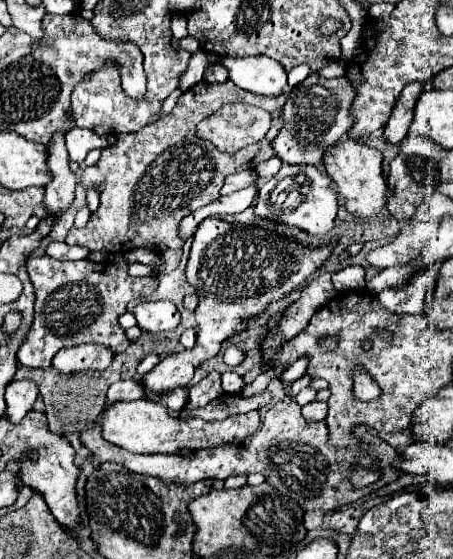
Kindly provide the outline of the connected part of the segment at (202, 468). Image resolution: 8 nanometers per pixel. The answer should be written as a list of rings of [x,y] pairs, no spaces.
[[[284,382],[284,392],[286,398],[278,404],[274,404],[264,418],[264,428],[260,428],[246,444],[224,444],[224,446],[216,446],[216,448],[204,448],[204,450],[196,450],[196,454],[192,458],[182,458],[178,454],[134,454],[128,452],[120,446],[114,446],[110,442],[106,442],[100,436],[100,426],[98,424],[90,424],[80,432],[80,442],[94,454],[100,458],[100,462],[116,462],[126,466],[132,472],[138,474],[154,474],[158,478],[176,482],[176,484],[192,484],[204,478],[228,478],[232,474],[252,474],[252,472],[262,472],[266,476],[266,480],[280,490],[282,494],[290,496],[292,500],[296,500],[300,504],[302,510],[312,512],[312,510],[320,510],[320,512],[334,512],[342,506],[348,506],[360,498],[364,498],[366,494],[394,482],[402,472],[392,468],[390,464],[398,458],[396,450],[392,446],[388,446],[382,438],[378,438],[374,432],[370,432],[366,426],[356,426],[354,434],[360,440],[360,446],[364,446],[364,450],[368,450],[368,454],[378,454],[382,460],[382,472],[378,482],[364,486],[364,488],[354,488],[354,484],[350,482],[350,468],[356,462],[362,462],[362,458],[356,460],[352,450],[336,450],[334,446],[328,444],[328,426],[326,422],[308,422],[302,416],[302,408],[296,404],[294,398],[290,398],[290,388],[292,382]]]

